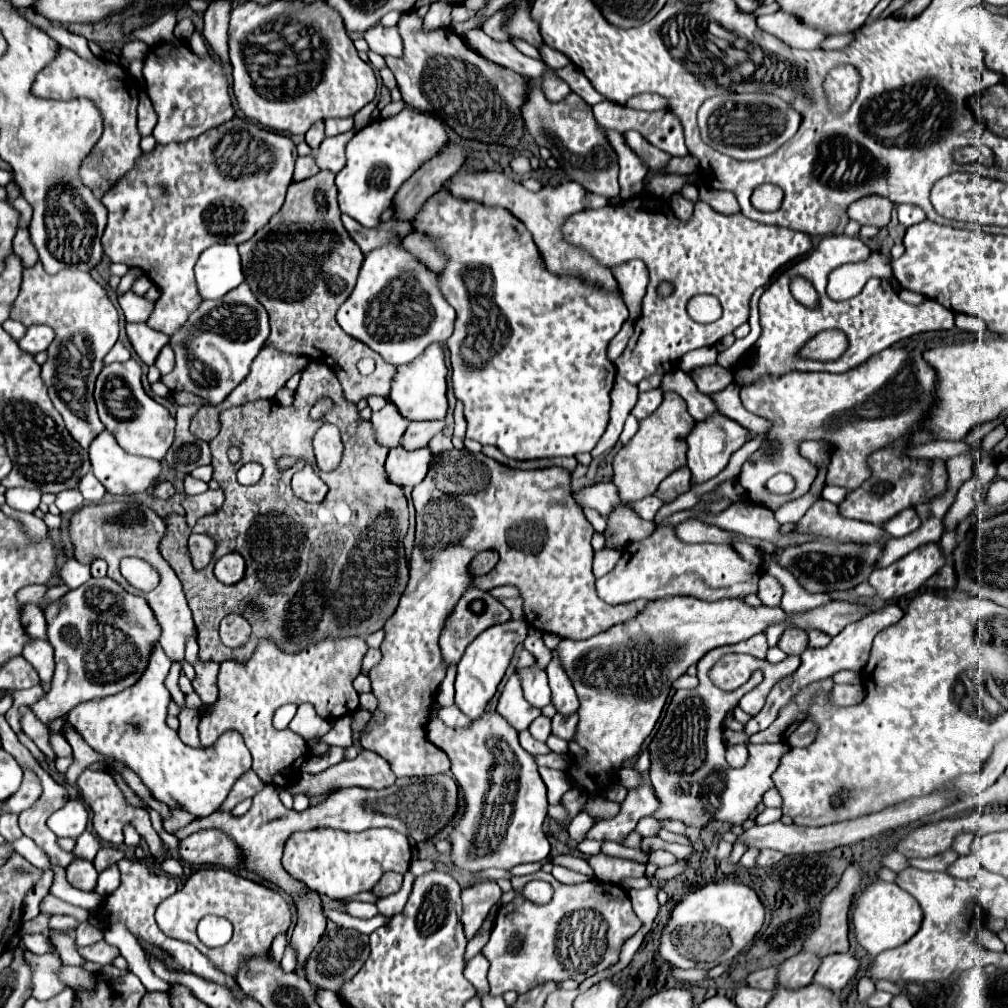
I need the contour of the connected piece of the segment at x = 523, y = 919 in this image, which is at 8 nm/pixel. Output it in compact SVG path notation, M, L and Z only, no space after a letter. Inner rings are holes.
M536 871L532 875L514 877L512 887L520 891L528 881L534 879L548 881L554 887L554 897L550 903L538 905L518 895L514 901L498 909L490 941L482 949L486 959L490 955L490 995L504 995L506 991L524 995L538 985L562 979L574 979L580 983L586 977L614 965L624 941L636 935L642 927L642 921L632 909L628 893L616 883L592 879L566 885L556 881L550 873ZM516 937L522 941L522 947L510 949Z

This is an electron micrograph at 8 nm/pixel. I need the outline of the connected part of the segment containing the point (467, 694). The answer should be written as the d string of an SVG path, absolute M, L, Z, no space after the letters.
M506 621L500 625L492 625L490 629L482 631L464 651L460 663L458 663L458 675L456 675L456 707L468 715L470 719L480 719L486 713L488 701L494 697L498 683L504 677L504 671L512 659L514 647L524 641L528 635L526 621Z

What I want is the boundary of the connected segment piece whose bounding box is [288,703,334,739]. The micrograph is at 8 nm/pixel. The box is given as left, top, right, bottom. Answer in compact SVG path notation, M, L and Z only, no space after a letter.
M304 703L304 705L298 707L298 713L296 713L296 717L290 721L288 727L290 727L294 733L302 735L304 739L310 739L310 737L314 737L316 733L318 733L318 737L322 737L324 733L328 733L328 731L332 729L332 725L334 725L332 719L322 719L322 717L314 711L312 705Z

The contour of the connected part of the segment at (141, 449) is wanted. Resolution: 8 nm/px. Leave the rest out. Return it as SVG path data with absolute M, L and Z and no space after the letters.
M128 359L124 363L110 363L102 369L94 391L100 421L116 437L118 445L128 453L162 461L176 439L176 421L164 405L146 395L140 375L140 365L134 359Z

